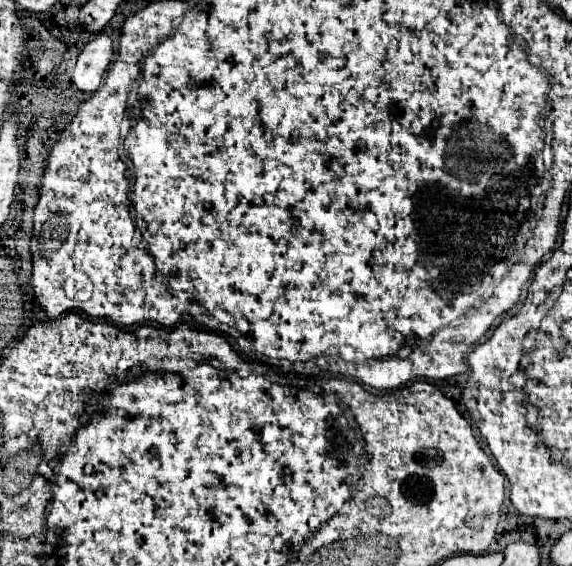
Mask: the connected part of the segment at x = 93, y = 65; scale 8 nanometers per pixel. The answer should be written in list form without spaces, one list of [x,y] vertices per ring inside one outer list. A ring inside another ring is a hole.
[[[105,32],[97,34],[97,38],[89,42],[77,58],[73,84],[83,92],[95,92],[101,86],[101,80],[111,62],[111,56],[113,56],[111,38]]]

